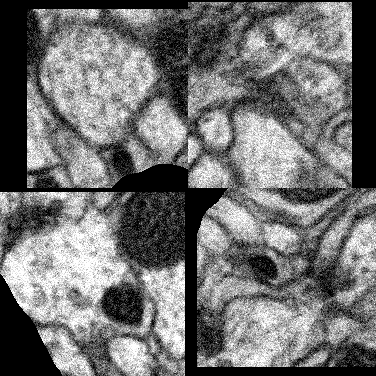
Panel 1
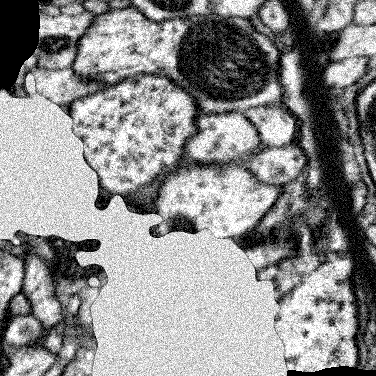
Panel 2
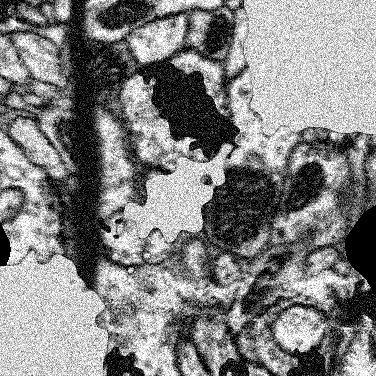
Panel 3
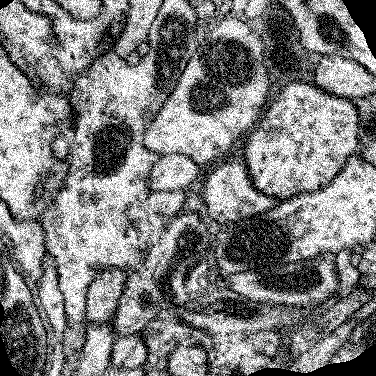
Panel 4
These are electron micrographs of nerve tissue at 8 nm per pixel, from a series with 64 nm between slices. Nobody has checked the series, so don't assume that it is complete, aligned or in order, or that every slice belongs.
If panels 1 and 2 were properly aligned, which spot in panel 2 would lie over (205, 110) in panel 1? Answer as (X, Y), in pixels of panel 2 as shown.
(307, 163)

